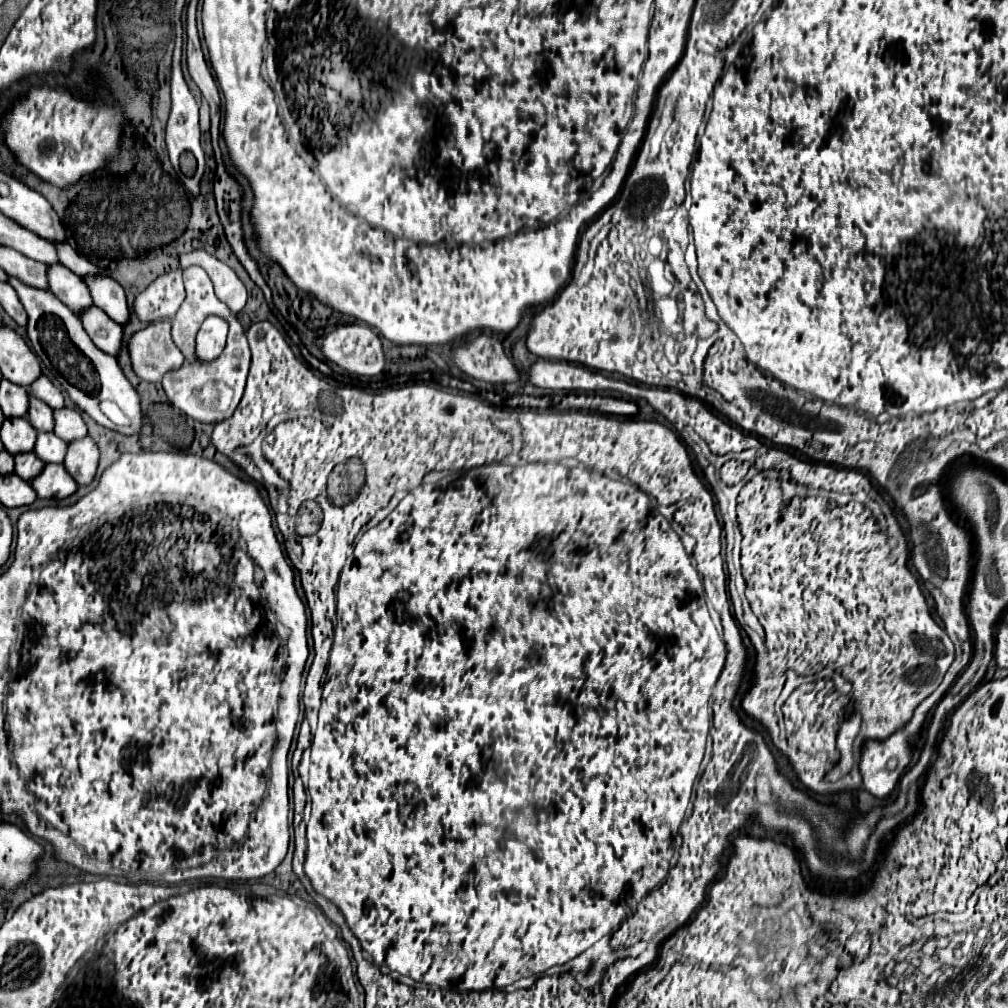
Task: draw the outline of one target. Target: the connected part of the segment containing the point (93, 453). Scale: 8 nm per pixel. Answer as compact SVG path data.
M91 437L69 443L65 457L67 473L77 481L77 485L91 485L99 465L99 449Z

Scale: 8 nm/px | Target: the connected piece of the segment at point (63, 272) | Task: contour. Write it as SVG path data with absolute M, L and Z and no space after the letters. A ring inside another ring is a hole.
M53 265L47 269L47 273L49 273L51 293L59 301L63 301L73 313L81 313L93 307L93 301L89 297L89 287L79 275L65 269L65 265Z

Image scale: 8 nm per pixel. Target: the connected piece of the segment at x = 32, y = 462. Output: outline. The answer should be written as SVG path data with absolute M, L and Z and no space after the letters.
M35 453L15 455L15 475L19 475L23 481L33 481L33 477L37 477L43 467L45 463Z

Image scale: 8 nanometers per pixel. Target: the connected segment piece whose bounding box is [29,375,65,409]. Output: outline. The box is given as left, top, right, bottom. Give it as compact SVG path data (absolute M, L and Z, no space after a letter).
M41 375L31 387L29 387L29 393L37 399L41 399L43 403L47 403L51 409L61 409L65 407L63 405L63 393L45 377Z

